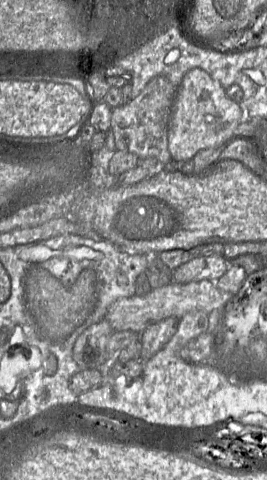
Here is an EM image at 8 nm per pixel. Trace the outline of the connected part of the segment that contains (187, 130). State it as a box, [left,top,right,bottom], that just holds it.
[168,68,242,161]

